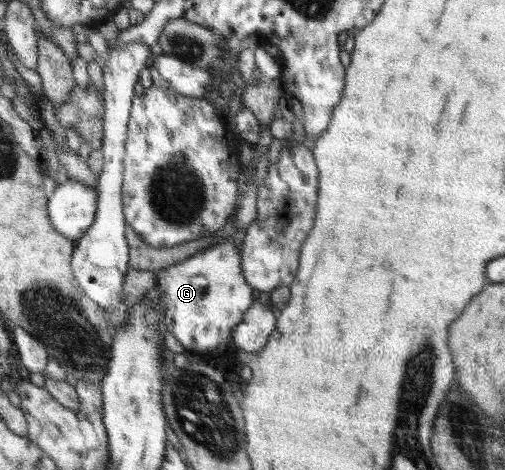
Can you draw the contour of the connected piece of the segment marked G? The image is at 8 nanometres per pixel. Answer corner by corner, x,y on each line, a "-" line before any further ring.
232,241
208,248
155,274
156,288
166,309
163,320
186,353
202,354
230,343
236,325
253,304
253,287
244,279
241,255

